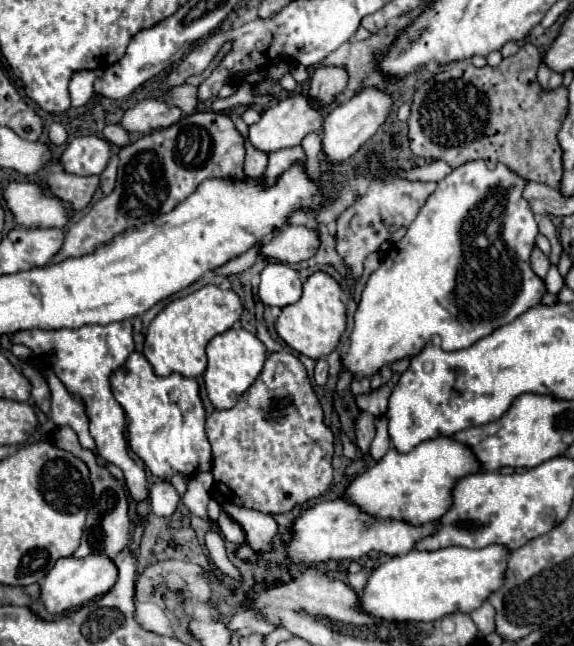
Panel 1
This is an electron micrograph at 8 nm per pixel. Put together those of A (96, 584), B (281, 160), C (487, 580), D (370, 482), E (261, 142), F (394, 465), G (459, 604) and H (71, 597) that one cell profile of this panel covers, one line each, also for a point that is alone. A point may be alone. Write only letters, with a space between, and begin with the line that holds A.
A H
B
C G
D F
E

